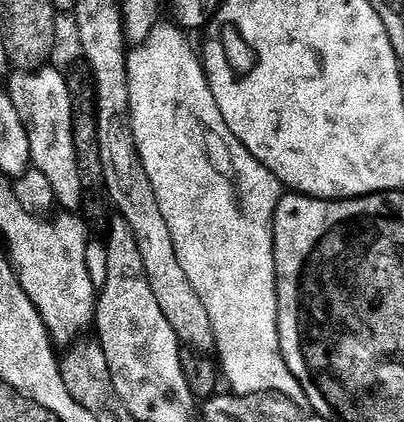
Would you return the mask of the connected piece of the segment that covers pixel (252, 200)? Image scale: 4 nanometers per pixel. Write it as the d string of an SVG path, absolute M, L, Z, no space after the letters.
M156 25L151 31L151 34L146 39L142 40L140 51L133 51L127 56L127 79L129 80L129 101L131 102L131 110L129 112L131 116L131 132L135 138L135 144L137 145L137 153L139 154L139 160L147 177L149 179L149 185L153 187L153 193L157 197L157 205L161 207L161 217L165 217L165 225L169 227L169 237L173 239L173 245L177 249L177 261L181 261L181 269L185 269L185 277L189 277L189 285L193 287L197 297L201 299L201 305L205 307L205 313L209 317L209 325L211 326L211 332L215 338L213 344L214 354L217 356L217 366L221 372L222 378L225 380L232 392L241 396L257 395L260 397L266 396L266 391L276 391L279 395L291 395L296 394L297 384L293 373L289 369L289 365L285 365L285 357L281 353L281 345L279 344L279 326L277 325L277 285L275 284L275 258L273 257L273 220L275 219L275 210L279 204L279 200L283 198L285 194L284 184L281 182L280 176L276 174L271 167L261 165L261 161L257 161L257 157L253 157L249 153L249 149L245 149L245 145L241 145L241 141L237 141L235 134L229 129L229 125L225 125L225 117L221 117L221 109L217 109L217 101L213 101L213 93L209 89L209 81L207 80L207 72L205 70L205 63L202 58L199 59L191 52L191 47L187 44L188 36L184 34L178 26L170 25L171 27L163 27L164 25Z

